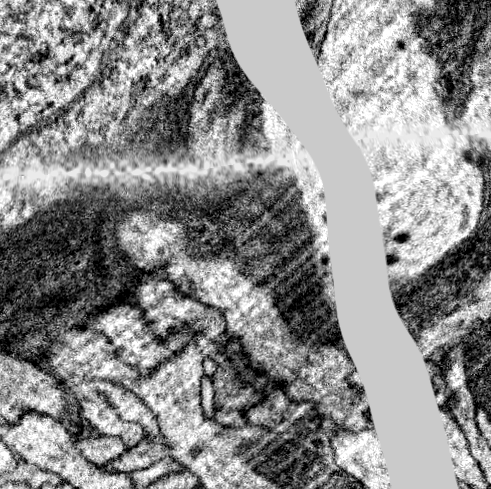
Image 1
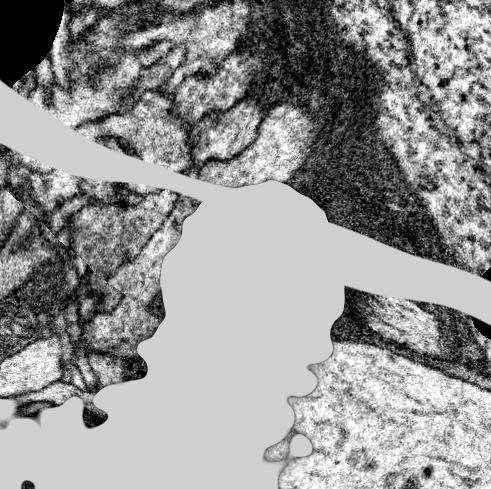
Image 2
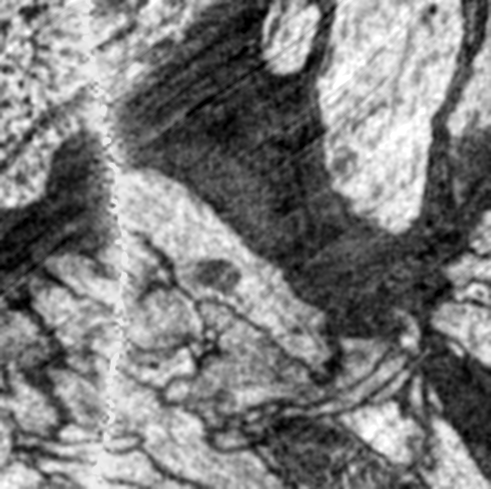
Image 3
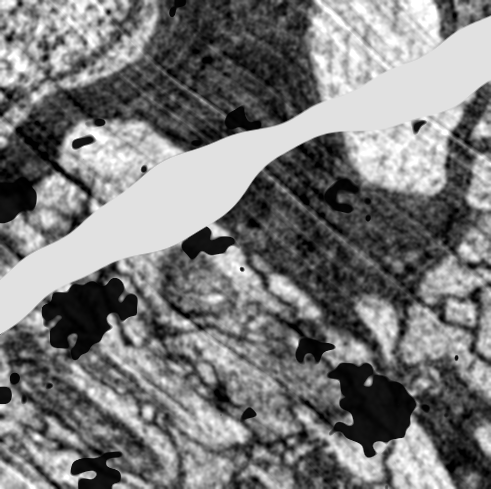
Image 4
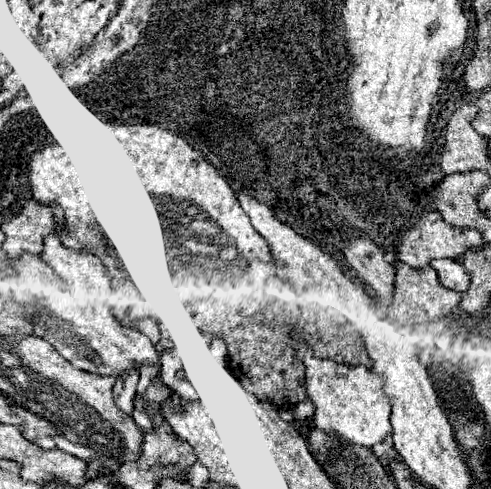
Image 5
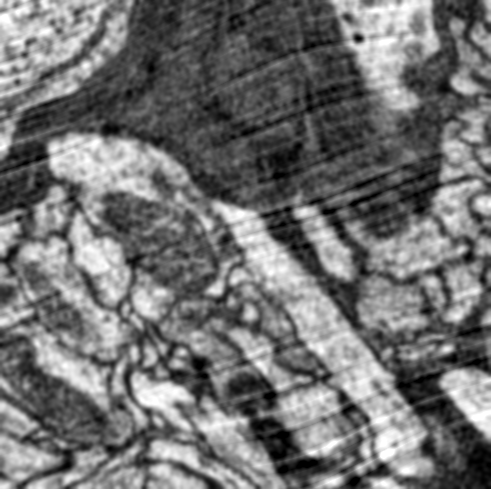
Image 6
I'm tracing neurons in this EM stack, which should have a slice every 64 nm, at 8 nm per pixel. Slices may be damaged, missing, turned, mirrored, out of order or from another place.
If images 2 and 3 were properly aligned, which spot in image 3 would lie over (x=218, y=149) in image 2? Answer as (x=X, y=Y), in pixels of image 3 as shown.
(x=170, y=276)

